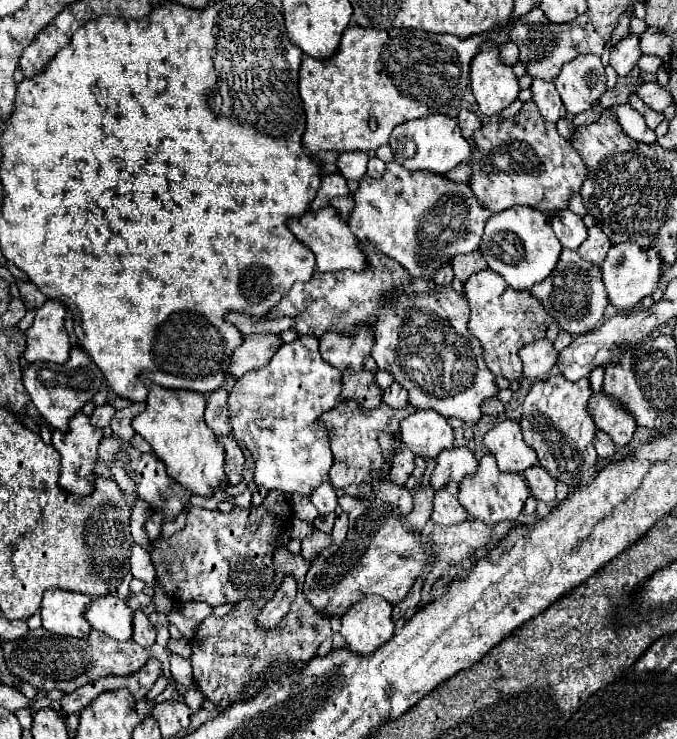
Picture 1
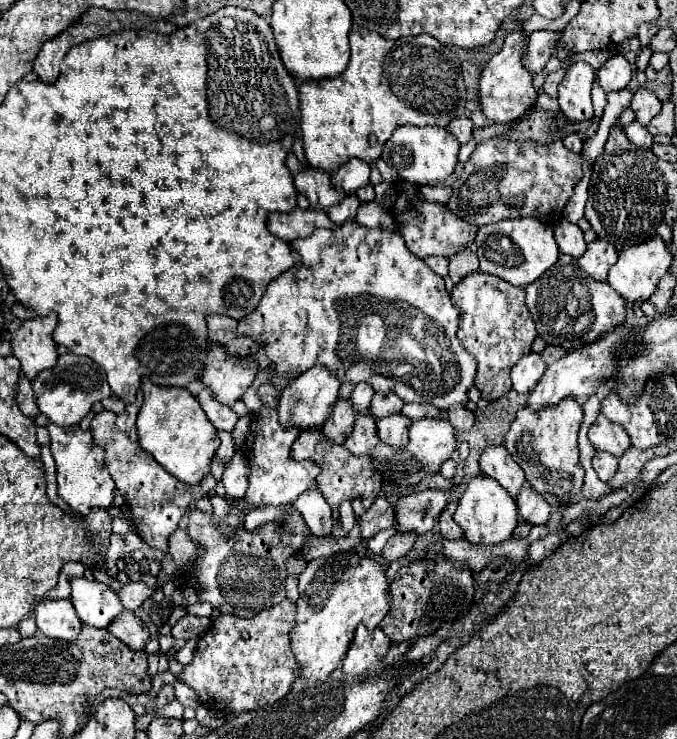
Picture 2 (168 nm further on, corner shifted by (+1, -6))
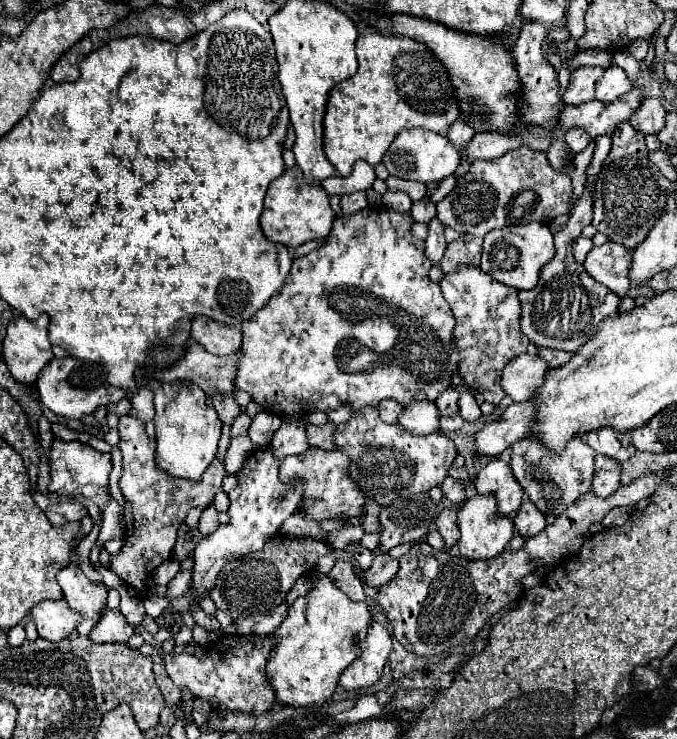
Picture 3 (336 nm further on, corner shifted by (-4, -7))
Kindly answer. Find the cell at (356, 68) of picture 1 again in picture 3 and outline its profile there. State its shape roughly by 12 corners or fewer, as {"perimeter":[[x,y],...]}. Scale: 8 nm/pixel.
{"perimeter":[[409,37],[357,39],[323,151],[347,177],[401,129],[461,117],[447,67]]}

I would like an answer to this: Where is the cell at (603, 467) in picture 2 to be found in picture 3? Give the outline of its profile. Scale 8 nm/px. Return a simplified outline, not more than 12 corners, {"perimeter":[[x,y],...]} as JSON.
{"perimeter":[[595,457],[593,493],[607,497],[619,489],[621,463]]}

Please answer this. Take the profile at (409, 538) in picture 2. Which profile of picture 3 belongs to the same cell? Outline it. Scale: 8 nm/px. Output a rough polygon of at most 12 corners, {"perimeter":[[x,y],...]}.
{"perimeter":[[379,553],[365,571],[369,585],[385,585],[399,569],[389,553]]}

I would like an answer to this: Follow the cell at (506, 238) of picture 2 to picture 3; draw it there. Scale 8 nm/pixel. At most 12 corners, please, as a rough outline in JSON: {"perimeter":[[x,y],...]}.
{"perimeter":[[543,223],[485,235],[481,269],[533,289],[555,257]]}

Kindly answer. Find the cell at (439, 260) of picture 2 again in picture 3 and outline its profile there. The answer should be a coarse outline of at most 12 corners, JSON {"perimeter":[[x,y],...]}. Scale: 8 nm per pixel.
{"perimeter":[[429,221],[425,255],[433,265],[441,263],[445,247],[441,221]]}

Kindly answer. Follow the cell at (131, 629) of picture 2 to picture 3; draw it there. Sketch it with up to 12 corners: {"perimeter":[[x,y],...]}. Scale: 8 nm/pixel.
{"perimeter":[[119,609],[89,635],[97,643],[127,643],[137,627]]}

